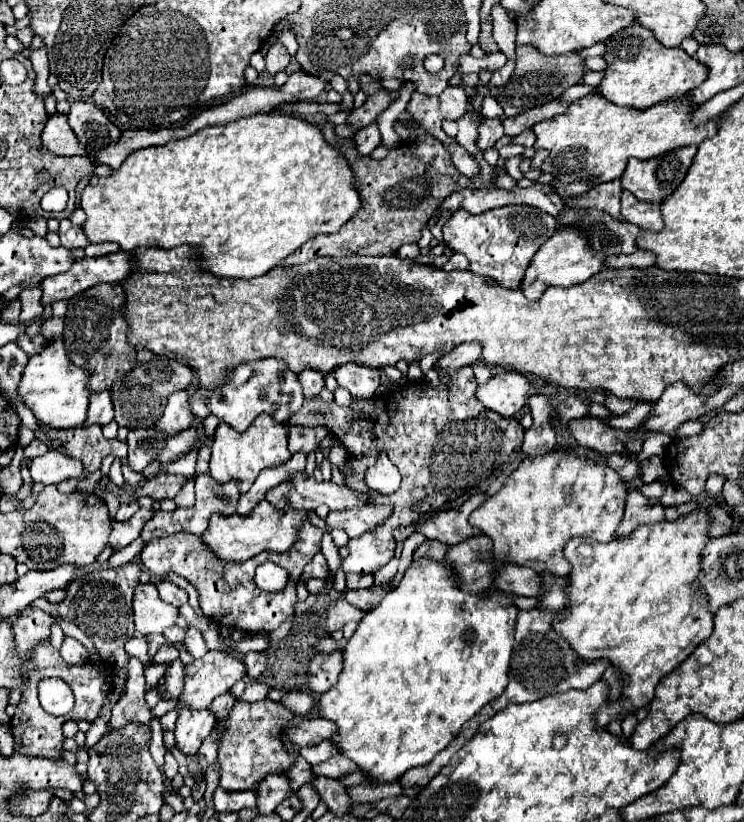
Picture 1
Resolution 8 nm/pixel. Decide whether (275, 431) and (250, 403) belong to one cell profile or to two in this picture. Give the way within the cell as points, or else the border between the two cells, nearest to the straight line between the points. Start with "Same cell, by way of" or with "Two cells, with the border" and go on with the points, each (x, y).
Two cells, with the border (239, 432), (246, 432), (247, 428), (257, 419), (257, 416), (264, 413), (270, 414), (275, 420), (287, 424)

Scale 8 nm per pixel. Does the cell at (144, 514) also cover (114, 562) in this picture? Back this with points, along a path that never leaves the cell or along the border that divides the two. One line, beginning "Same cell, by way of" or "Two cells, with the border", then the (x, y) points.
Two cells, with the border (115, 551), (129, 546), (133, 541), (135, 541), (140, 536)

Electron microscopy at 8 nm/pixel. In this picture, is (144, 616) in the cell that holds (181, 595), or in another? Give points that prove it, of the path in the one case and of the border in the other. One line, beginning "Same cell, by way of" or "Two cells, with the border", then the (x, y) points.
Two cells, with the border (155, 581), (161, 600), (164, 600), (166, 603), (172, 604), (175, 608), (178, 609)

